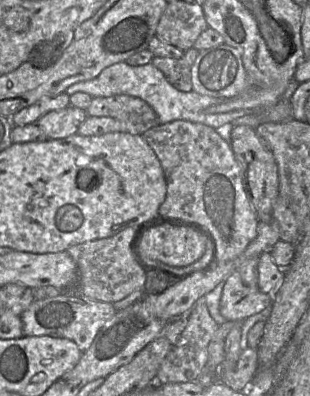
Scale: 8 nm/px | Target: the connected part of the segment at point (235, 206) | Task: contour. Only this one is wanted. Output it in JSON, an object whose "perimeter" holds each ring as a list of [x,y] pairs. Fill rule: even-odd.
{"perimeter":[[[186,120],[158,124],[142,137],[160,161],[166,179],[167,192],[159,207],[159,215],[172,221],[203,227],[214,243],[215,262],[237,259],[256,238],[259,221],[244,189],[241,166],[230,143],[213,127]]]}

